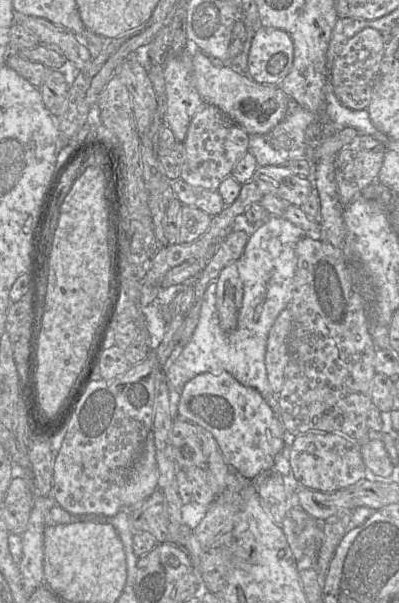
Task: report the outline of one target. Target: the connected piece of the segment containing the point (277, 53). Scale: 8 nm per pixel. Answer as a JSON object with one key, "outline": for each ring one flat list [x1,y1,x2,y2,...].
{"outline":[[260,27,251,42,246,73,256,83,277,85,290,72,293,58,294,46,288,33]]}

